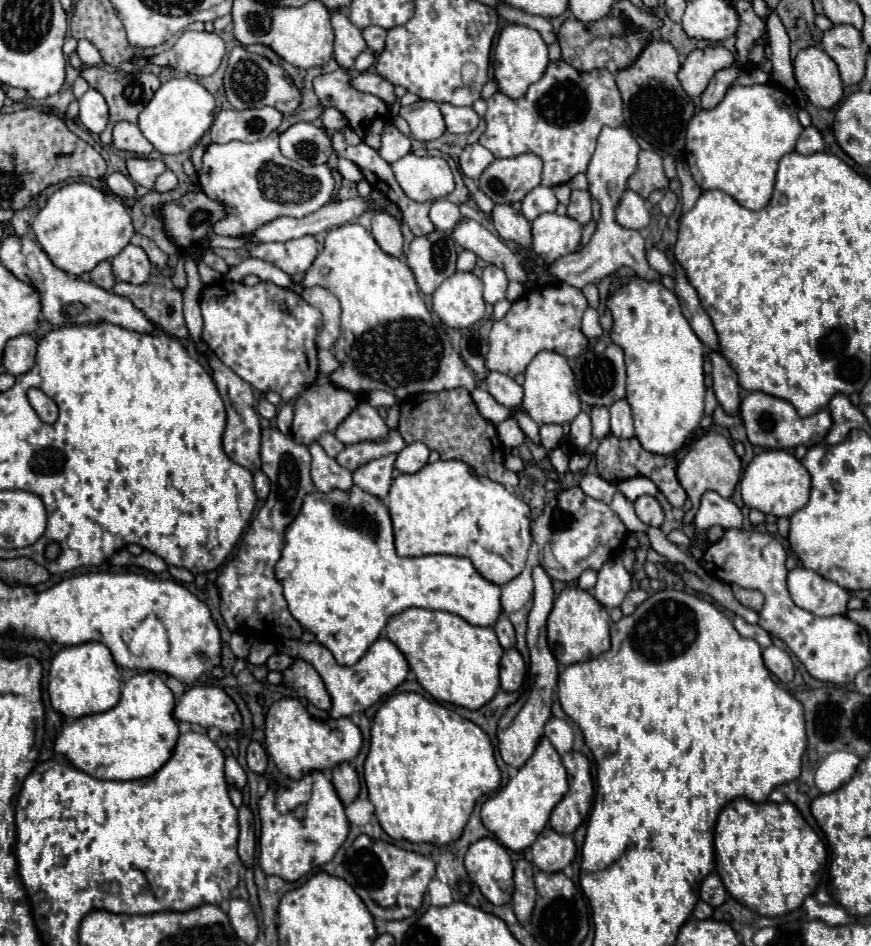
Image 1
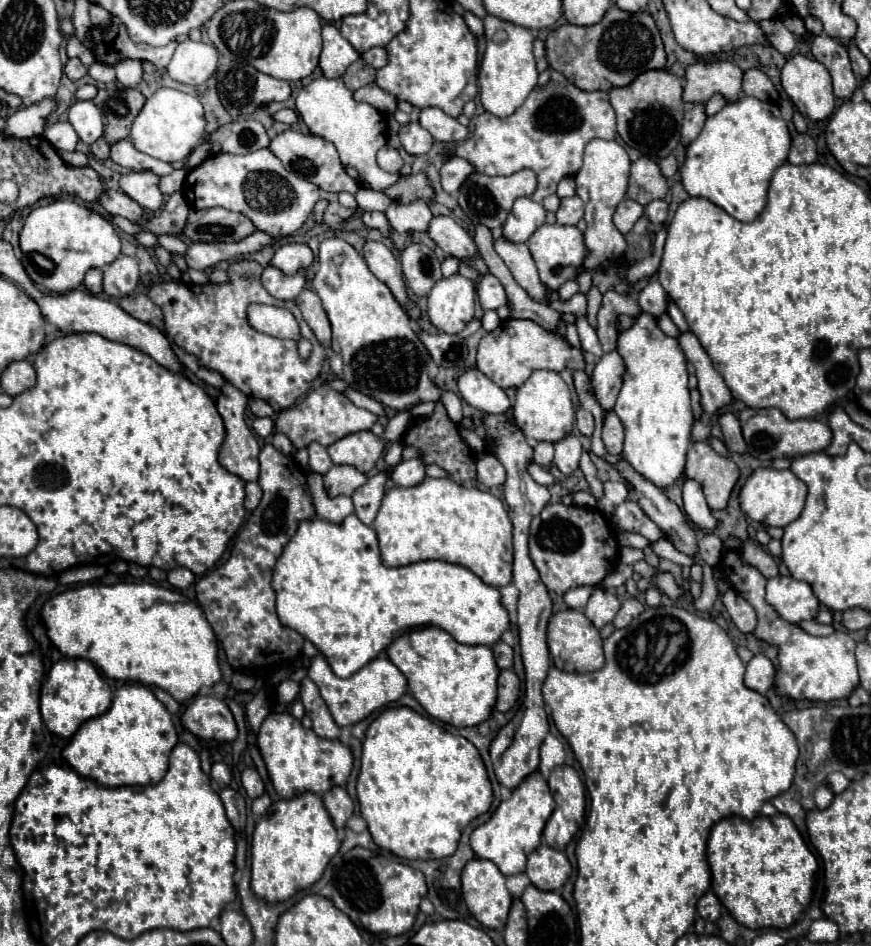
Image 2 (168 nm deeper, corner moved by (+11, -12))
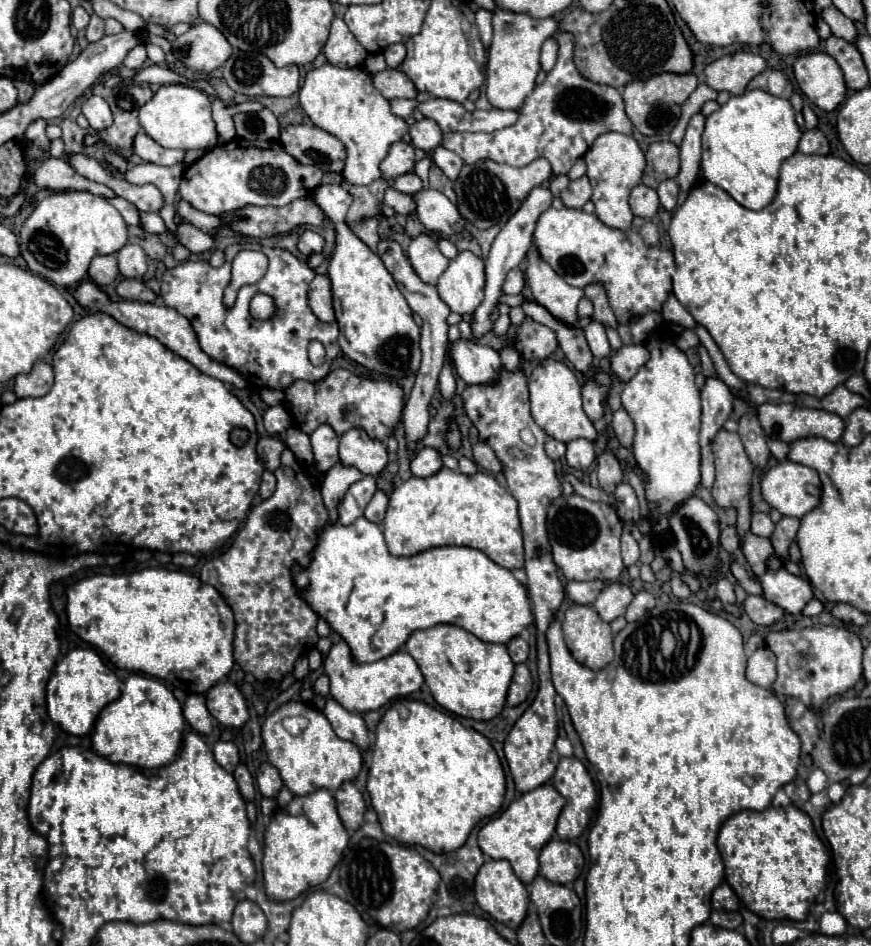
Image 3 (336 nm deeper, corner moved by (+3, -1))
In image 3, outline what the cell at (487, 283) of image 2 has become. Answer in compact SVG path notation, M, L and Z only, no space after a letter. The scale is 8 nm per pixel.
M512 268L504 280L502 294L520 294L524 288L524 272L520 268Z

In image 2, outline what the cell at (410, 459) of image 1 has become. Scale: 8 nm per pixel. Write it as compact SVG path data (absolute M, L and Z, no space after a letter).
M410 459L410 461L400 461L394 471L392 471L392 481L400 487L414 487L424 481L426 477L426 465L422 459Z

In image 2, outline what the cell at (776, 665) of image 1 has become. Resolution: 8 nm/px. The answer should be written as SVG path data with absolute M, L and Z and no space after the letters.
M754 655L752 661L746 665L744 685L756 693L766 693L774 687L774 665L766 655Z

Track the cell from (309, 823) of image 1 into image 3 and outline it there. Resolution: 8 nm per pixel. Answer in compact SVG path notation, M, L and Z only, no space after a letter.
M314 790L306 796L294 796L268 824L264 834L264 888L270 900L284 902L322 884L340 860L348 832L336 812L336 800L330 790Z

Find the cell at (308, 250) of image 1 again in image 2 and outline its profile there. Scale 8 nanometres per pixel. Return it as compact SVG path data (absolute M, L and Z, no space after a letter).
M304 243L282 245L272 257L272 265L282 269L284 273L296 273L298 269L308 269L312 261L314 261L312 249Z

